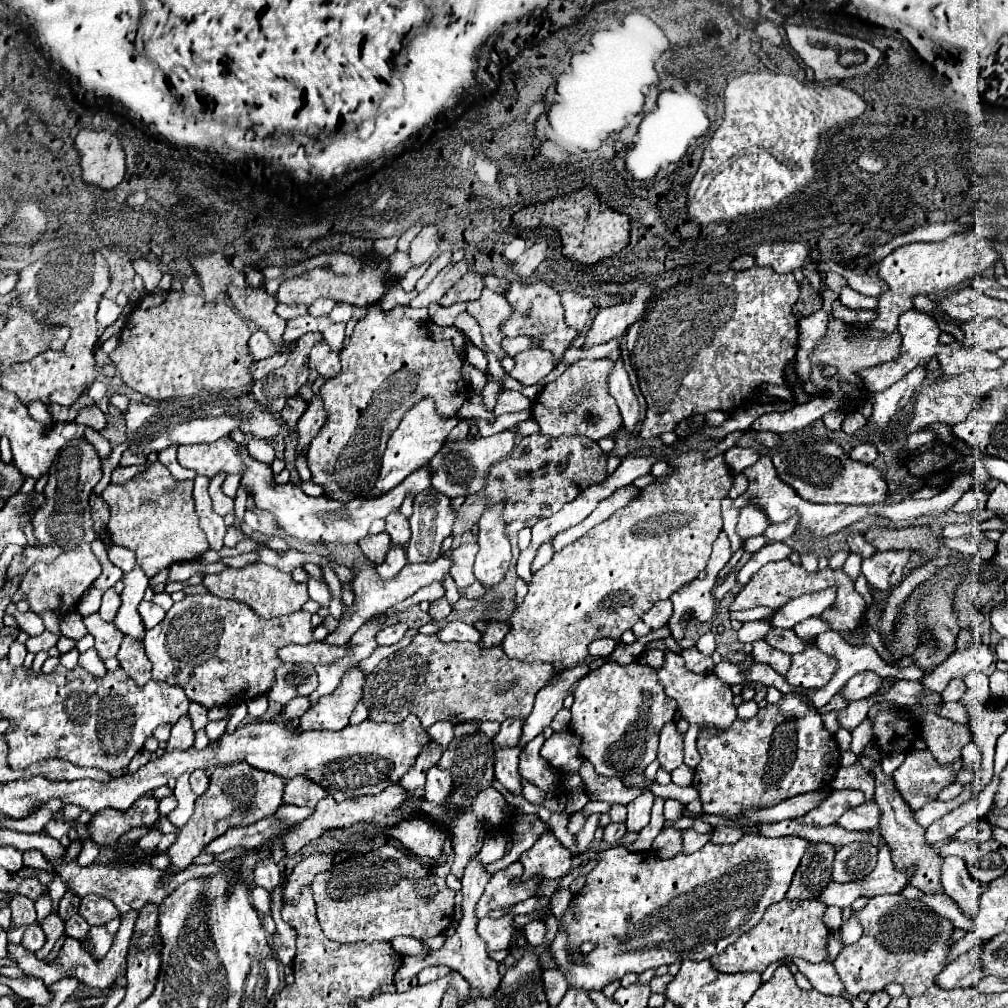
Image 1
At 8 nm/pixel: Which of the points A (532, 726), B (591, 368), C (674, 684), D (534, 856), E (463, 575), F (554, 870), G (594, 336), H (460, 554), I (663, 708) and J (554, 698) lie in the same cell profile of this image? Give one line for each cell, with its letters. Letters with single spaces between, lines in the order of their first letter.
A J
B
C
D F
E H
G
I

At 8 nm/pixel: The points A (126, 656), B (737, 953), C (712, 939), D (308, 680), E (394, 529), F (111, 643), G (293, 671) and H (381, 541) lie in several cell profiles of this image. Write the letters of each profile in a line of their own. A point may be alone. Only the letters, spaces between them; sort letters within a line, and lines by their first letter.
A
B
C
D G
E
F
H

